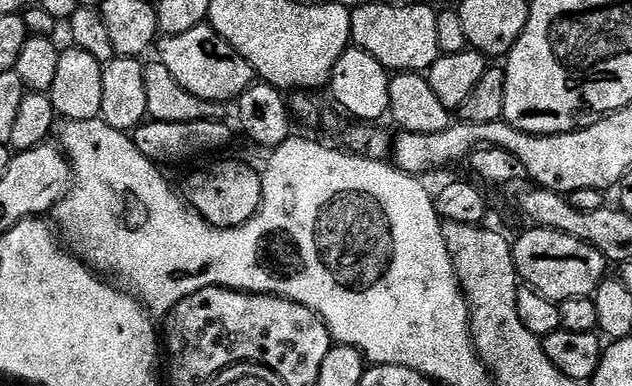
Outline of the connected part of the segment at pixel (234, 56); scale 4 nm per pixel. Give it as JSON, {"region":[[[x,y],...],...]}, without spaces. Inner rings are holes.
{"region":[[[207,22],[195,26],[195,30],[187,30],[187,34],[164,37],[160,41],[160,48],[160,64],[167,66],[167,70],[171,70],[171,78],[175,78],[183,90],[191,90],[195,98],[228,105],[240,100],[255,82],[251,62],[239,55]]]}

